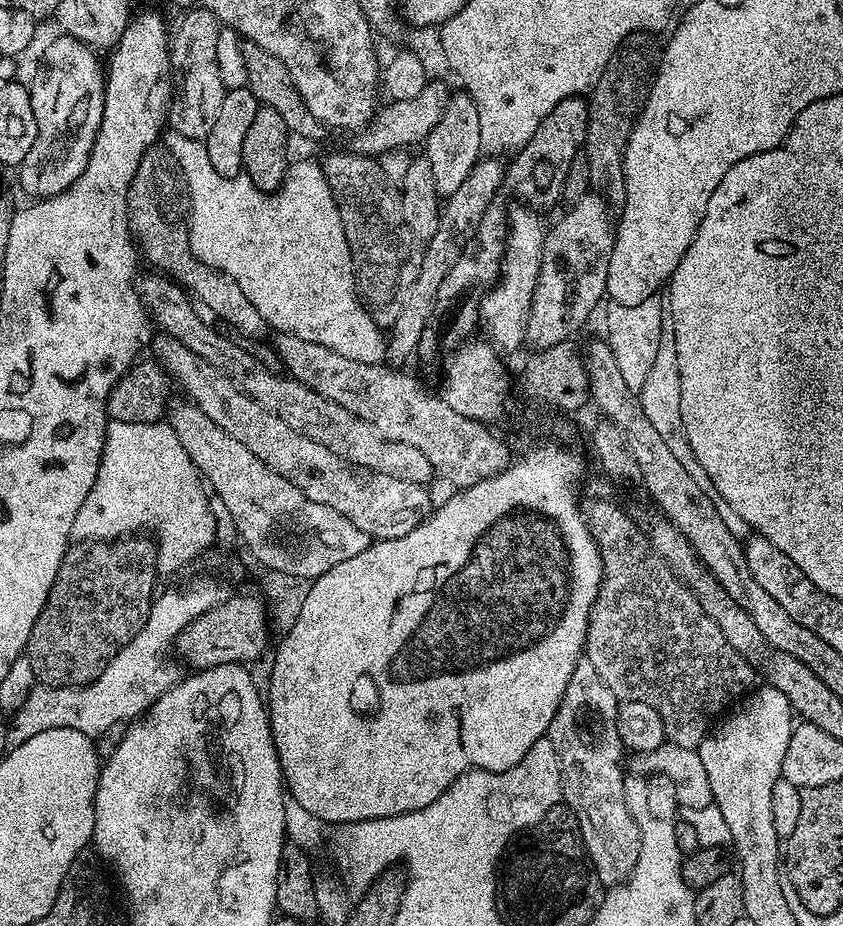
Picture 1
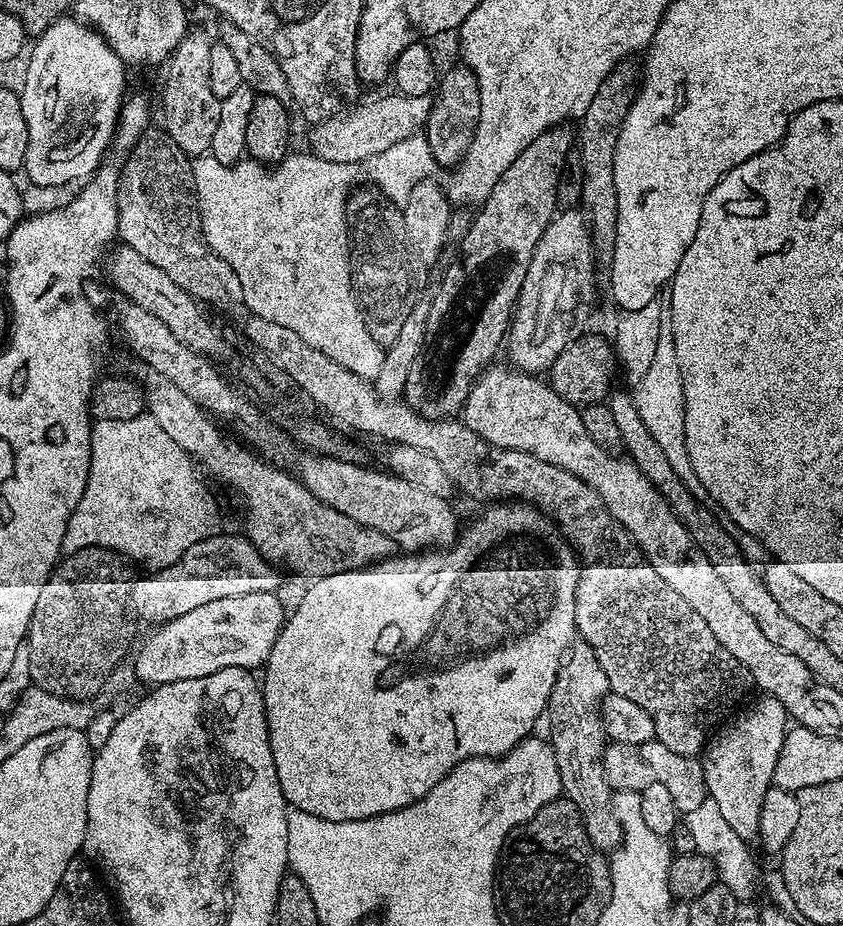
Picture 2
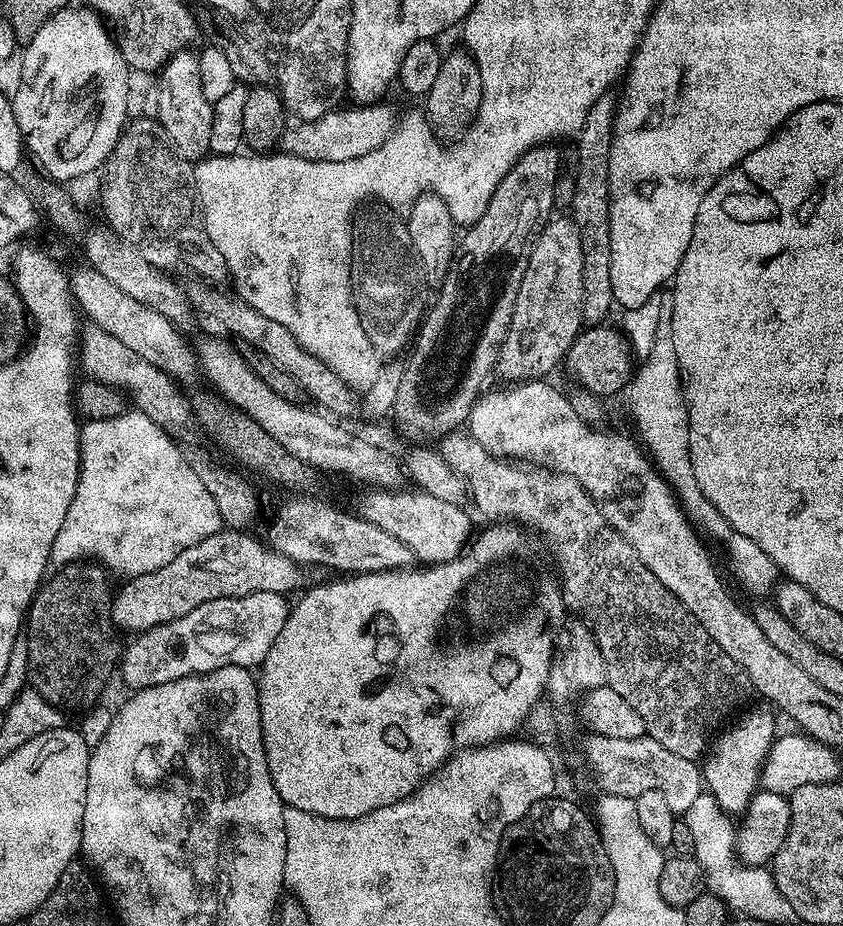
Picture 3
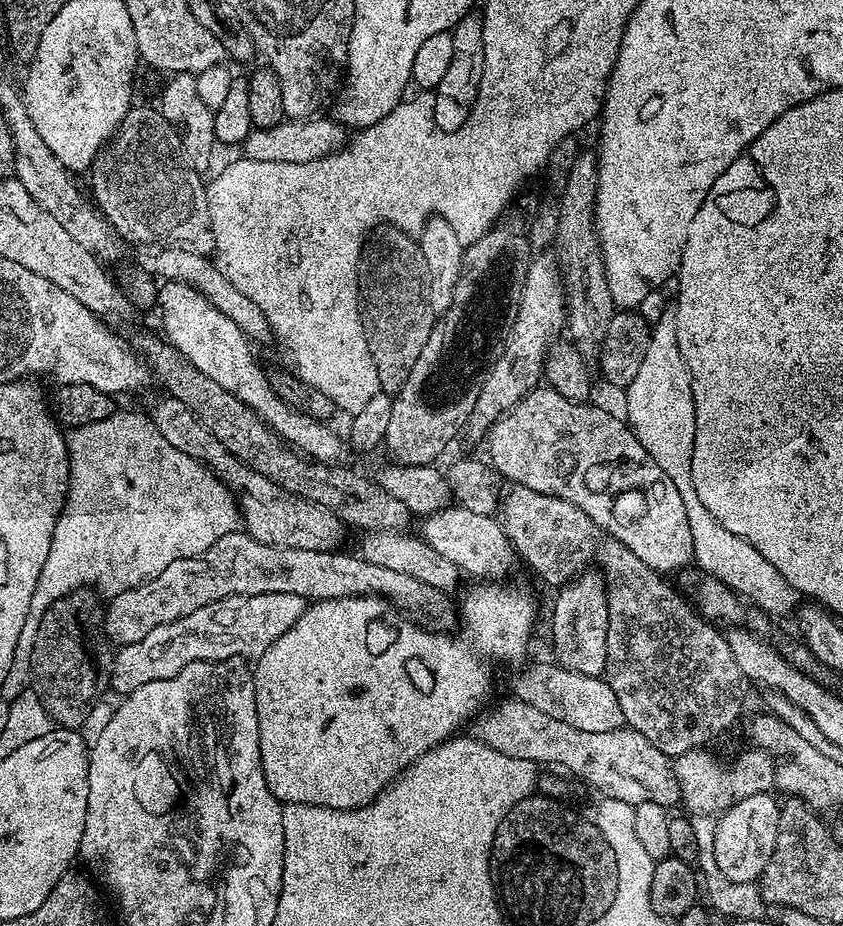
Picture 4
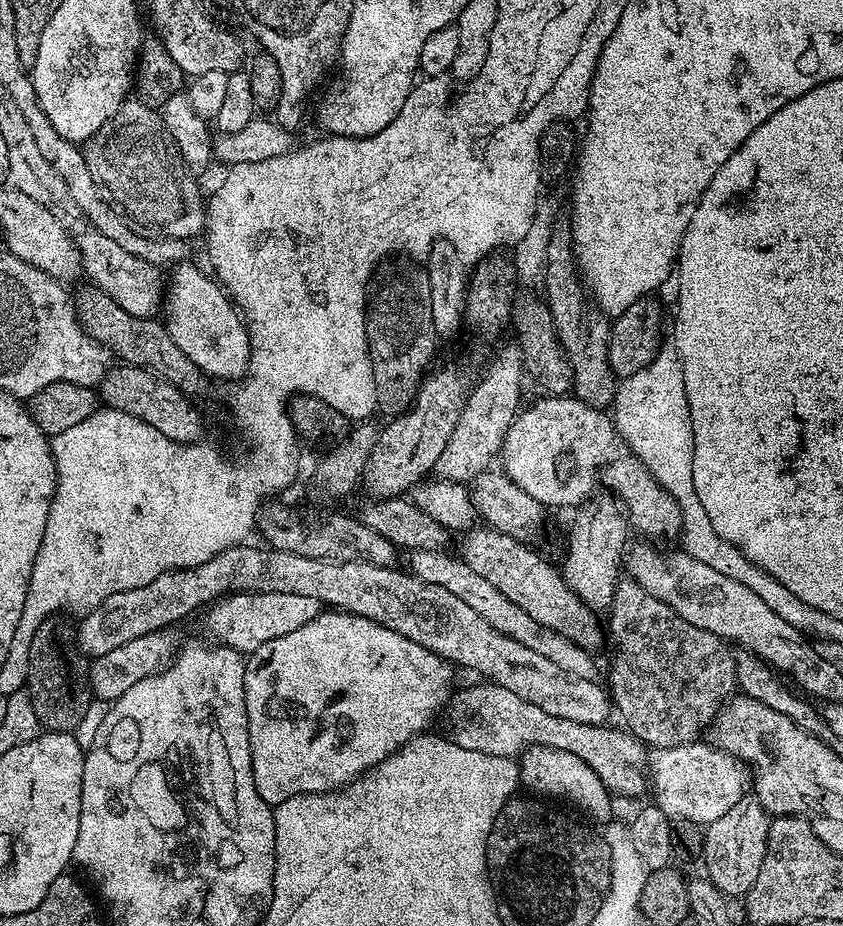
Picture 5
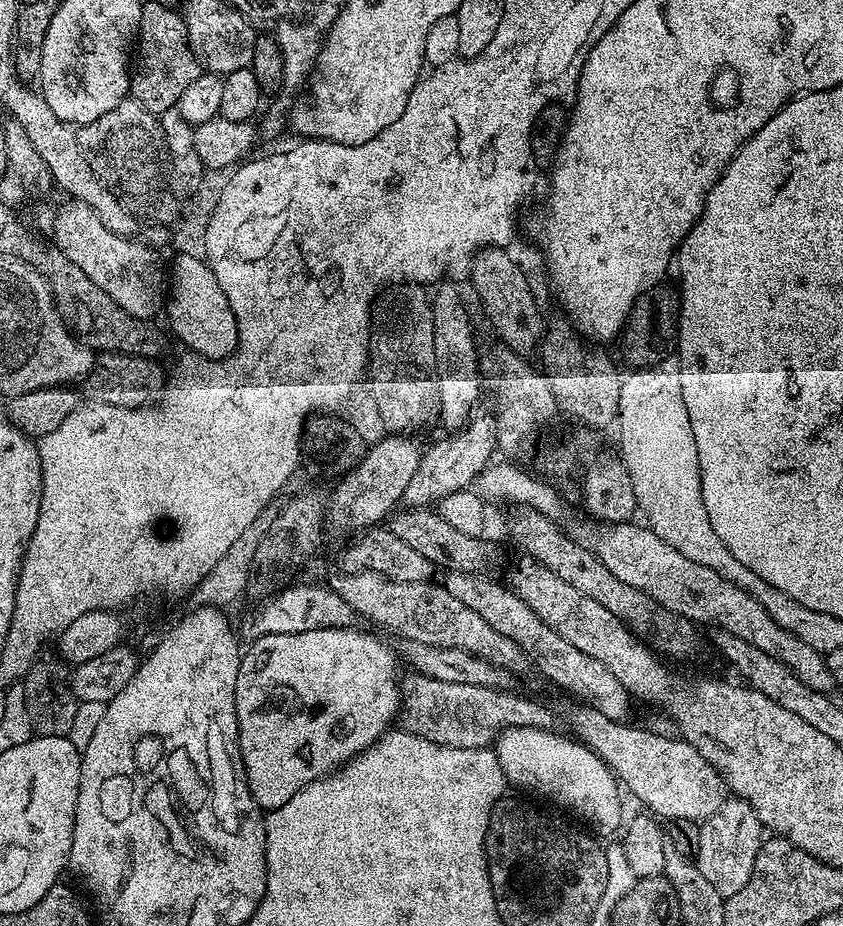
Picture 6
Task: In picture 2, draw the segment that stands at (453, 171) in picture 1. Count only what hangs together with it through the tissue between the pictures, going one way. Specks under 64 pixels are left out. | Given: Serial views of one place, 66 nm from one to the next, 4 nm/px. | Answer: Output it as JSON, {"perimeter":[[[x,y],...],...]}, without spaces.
{"perimeter":[[[467,66],[452,68],[448,73],[439,77],[434,89],[432,112],[428,115],[426,139],[432,147],[432,156],[437,165],[449,164],[455,166],[466,154],[470,142],[476,133],[480,117],[480,83]]]}

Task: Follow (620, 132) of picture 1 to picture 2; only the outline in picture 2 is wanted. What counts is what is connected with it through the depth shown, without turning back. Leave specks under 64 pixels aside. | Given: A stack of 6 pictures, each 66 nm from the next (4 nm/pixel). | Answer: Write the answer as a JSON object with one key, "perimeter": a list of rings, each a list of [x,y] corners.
{"perimeter":[[[621,62],[616,65],[616,69],[612,71],[606,79],[602,82],[602,86],[598,88],[598,94],[594,94],[594,102],[590,102],[590,106],[585,110],[584,115],[579,117],[578,125],[580,124],[580,132],[578,128],[578,152],[580,148],[580,168],[578,168],[578,175],[582,178],[582,190],[580,191],[579,203],[582,205],[582,211],[588,222],[588,229],[592,235],[592,251],[596,254],[597,265],[601,269],[608,270],[612,267],[612,251],[614,250],[614,242],[616,241],[616,223],[618,222],[618,194],[614,190],[614,150],[618,146],[618,134],[620,133],[620,127],[622,122],[626,118],[629,106],[632,105],[632,97],[638,88],[638,68],[632,64],[632,62]]]}

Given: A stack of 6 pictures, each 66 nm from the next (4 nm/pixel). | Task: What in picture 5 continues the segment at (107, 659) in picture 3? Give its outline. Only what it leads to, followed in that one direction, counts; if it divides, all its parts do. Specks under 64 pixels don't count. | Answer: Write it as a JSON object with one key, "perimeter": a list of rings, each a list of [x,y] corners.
{"perimeter":[[[53,618],[44,620],[42,626],[34,634],[34,642],[30,646],[30,662],[28,663],[28,683],[26,691],[28,700],[36,715],[36,723],[41,729],[50,732],[71,732],[73,733],[82,714],[90,701],[90,689],[88,686],[89,657],[82,655],[75,647],[74,636],[64,624],[59,624],[59,619]]]}

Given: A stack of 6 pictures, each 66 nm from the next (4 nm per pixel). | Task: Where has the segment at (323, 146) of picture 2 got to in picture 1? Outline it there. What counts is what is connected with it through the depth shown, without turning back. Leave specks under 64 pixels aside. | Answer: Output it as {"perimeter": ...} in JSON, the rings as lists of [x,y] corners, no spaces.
{"perimeter":[[[436,78],[429,79],[428,85],[420,91],[415,98],[409,100],[393,100],[385,103],[377,111],[371,124],[367,124],[355,133],[356,136],[350,144],[351,151],[373,158],[383,157],[385,154],[397,150],[407,149],[407,144],[416,144],[427,141],[430,130],[438,124],[438,118],[446,110],[446,102],[450,95],[450,88],[447,88],[442,81]]]}

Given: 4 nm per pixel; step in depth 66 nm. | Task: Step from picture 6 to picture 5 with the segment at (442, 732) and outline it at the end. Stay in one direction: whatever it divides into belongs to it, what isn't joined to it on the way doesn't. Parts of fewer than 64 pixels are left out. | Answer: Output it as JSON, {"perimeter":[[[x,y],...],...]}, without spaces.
{"perimeter":[[[491,682],[479,683],[472,684],[461,692],[459,689],[446,705],[447,739],[453,740],[464,750],[478,750],[482,754],[509,758],[519,757],[529,748],[566,750],[582,758],[582,762],[586,762],[586,766],[590,766],[590,770],[594,770],[594,774],[602,778],[609,792],[617,797],[640,796],[649,791],[646,746],[631,732],[619,727],[586,726],[570,722],[568,718],[554,718],[554,714],[546,714],[546,710],[525,702],[511,690]]]}

